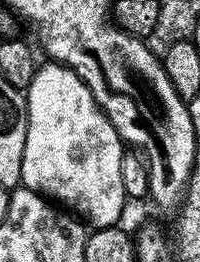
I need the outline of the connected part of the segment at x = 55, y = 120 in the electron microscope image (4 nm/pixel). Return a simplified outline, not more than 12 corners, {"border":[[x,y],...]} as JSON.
{"border":[[37,66],[21,184],[93,228],[126,144],[78,73]]}

